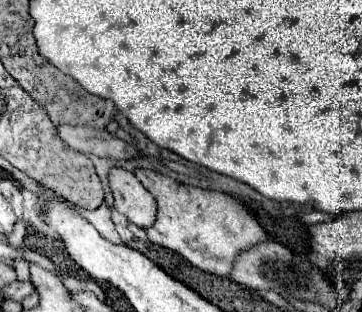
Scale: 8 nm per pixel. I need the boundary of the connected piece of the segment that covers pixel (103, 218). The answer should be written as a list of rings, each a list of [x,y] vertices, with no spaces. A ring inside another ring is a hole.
[[[67,201],[67,205],[69,205],[75,213],[79,213],[79,215],[85,217],[87,221],[91,221],[91,225],[101,233],[103,239],[107,239],[107,241],[111,241],[111,243],[115,243],[115,245],[121,245],[121,243],[123,243],[123,241],[119,239],[119,233],[115,231],[115,225],[113,225],[113,221],[111,221],[111,211],[107,209],[105,203],[103,203],[97,211],[95,211],[95,209],[93,209],[93,211],[81,209],[81,207],[73,205],[71,201]]]

